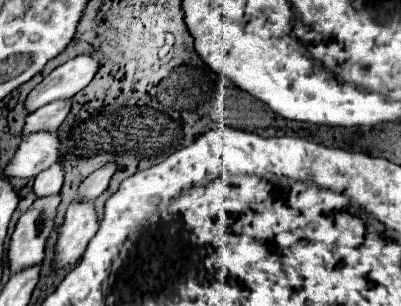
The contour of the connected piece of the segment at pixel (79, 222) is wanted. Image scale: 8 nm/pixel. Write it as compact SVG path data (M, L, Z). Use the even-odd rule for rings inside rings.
M71 202L65 214L65 222L59 228L57 242L55 242L55 258L53 258L53 270L65 268L75 264L81 254L85 252L89 240L95 236L99 224L95 216L93 204L81 204Z

